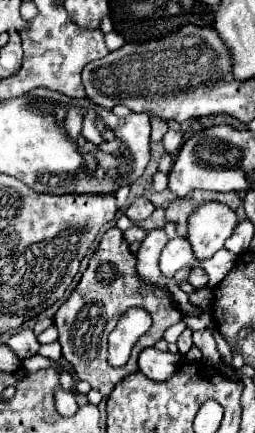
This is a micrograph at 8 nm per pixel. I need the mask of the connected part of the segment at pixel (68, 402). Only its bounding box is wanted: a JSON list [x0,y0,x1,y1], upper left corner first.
[55,389,77,417]

